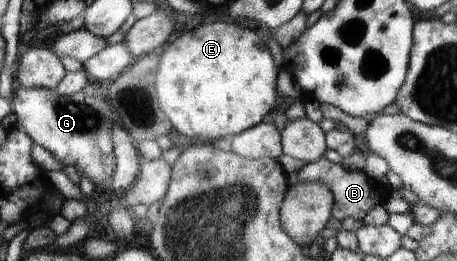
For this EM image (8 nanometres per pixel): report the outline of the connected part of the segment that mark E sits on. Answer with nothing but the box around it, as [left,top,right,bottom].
[155,21,279,143]

